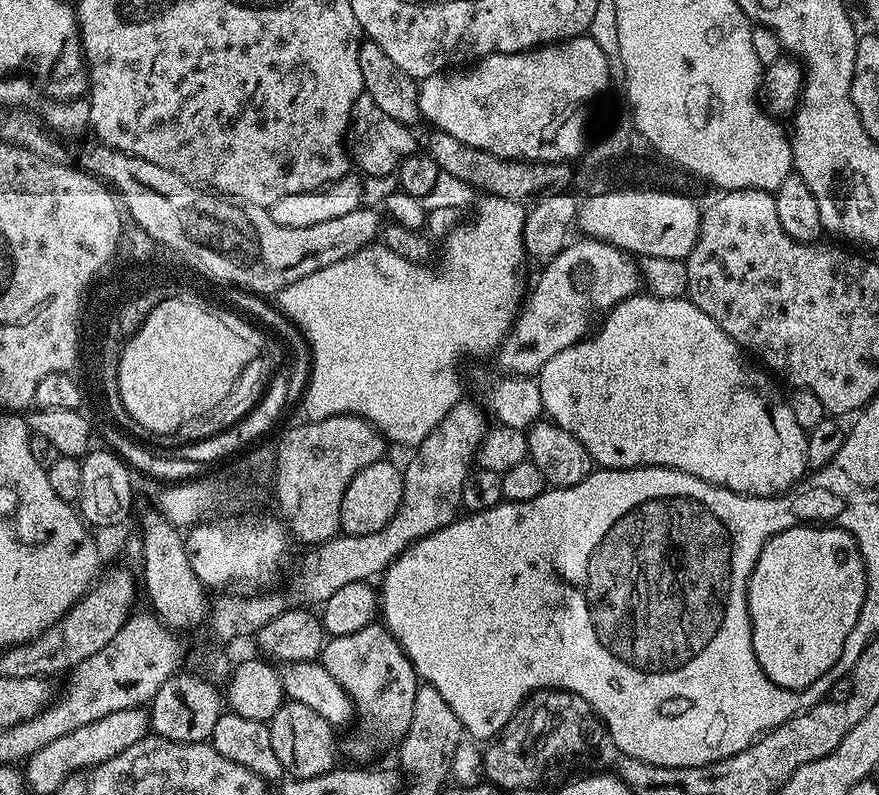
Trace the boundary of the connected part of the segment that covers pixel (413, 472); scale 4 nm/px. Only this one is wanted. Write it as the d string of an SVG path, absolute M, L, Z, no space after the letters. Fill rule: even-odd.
M461 402L448 411L448 417L411 453L412 461L403 465L404 485L402 486L402 502L398 506L398 514L383 528L374 534L365 536L346 536L337 534L325 544L315 545L304 556L304 565L292 576L288 584L288 592L293 596L295 603L300 606L320 606L335 594L342 590L342 586L350 586L350 582L371 581L371 576L383 577L385 570L414 542L442 530L447 524L457 519L461 511L460 499L462 498L462 486L466 482L468 473L476 459L476 450L484 441L484 433L488 431L489 421L484 421L485 413L475 408L472 404Z

